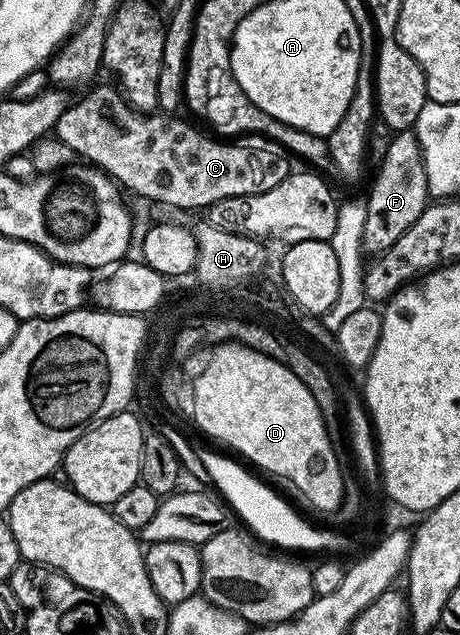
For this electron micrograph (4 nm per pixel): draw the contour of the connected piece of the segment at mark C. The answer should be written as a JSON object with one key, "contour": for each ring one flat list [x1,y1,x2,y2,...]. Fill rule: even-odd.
{"contour":[[114,85,99,86,96,90,88,89,80,102,72,101,68,105,67,110,57,120,53,134,54,137,60,138,65,144,69,144,69,148,74,150,80,159,86,160,90,165,99,167,108,178,114,178,116,183,124,191,132,190,139,198,148,198,149,201,155,202,159,206,172,206,184,212,192,212,191,210,199,210,199,212,206,211,208,206,217,204,221,200,229,200,237,196,253,196,261,192,269,192,269,188,277,188,277,184,281,184,281,180,285,180,287,175,292,173,293,166,290,166,288,155,280,152,275,148,267,148,271,150,250,150,247,146,230,146,230,141,220,140,218,137,212,136,210,133,202,134,195,126,190,126,187,122,182,122,181,119,175,118,179,116,164,116,159,112,151,112,144,116,142,113,136,112,130,104,127,103,126,98]]}

